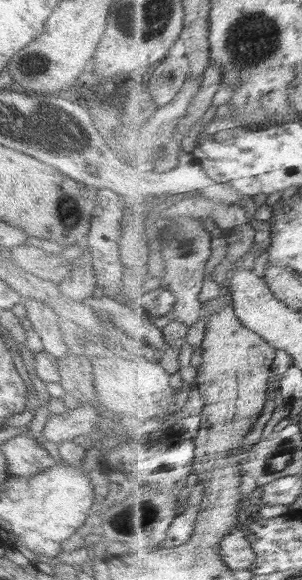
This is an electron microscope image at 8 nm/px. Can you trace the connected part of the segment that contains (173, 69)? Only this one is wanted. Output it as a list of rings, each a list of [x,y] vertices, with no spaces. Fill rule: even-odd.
[[[168,57],[148,78],[148,91],[161,107],[172,102],[187,81],[189,65],[180,57]]]

